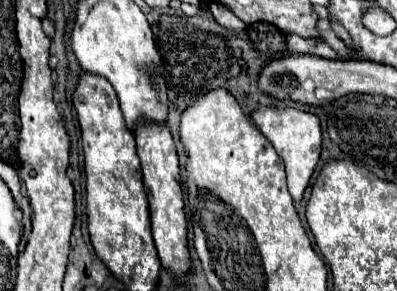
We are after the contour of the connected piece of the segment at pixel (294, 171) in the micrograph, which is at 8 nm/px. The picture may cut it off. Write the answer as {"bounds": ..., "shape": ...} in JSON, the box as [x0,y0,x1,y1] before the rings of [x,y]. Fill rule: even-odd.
{"bounds":[251,107,321,203],"shape":[[[261,107],[253,111],[251,119],[255,125],[261,129],[261,133],[271,141],[275,151],[285,163],[287,171],[287,183],[289,183],[289,193],[295,203],[301,201],[305,187],[309,185],[309,179],[313,175],[313,169],[319,161],[321,153],[321,127],[319,127],[319,117],[309,113],[309,111],[299,111],[293,107],[287,109],[277,109],[277,107]]]}

